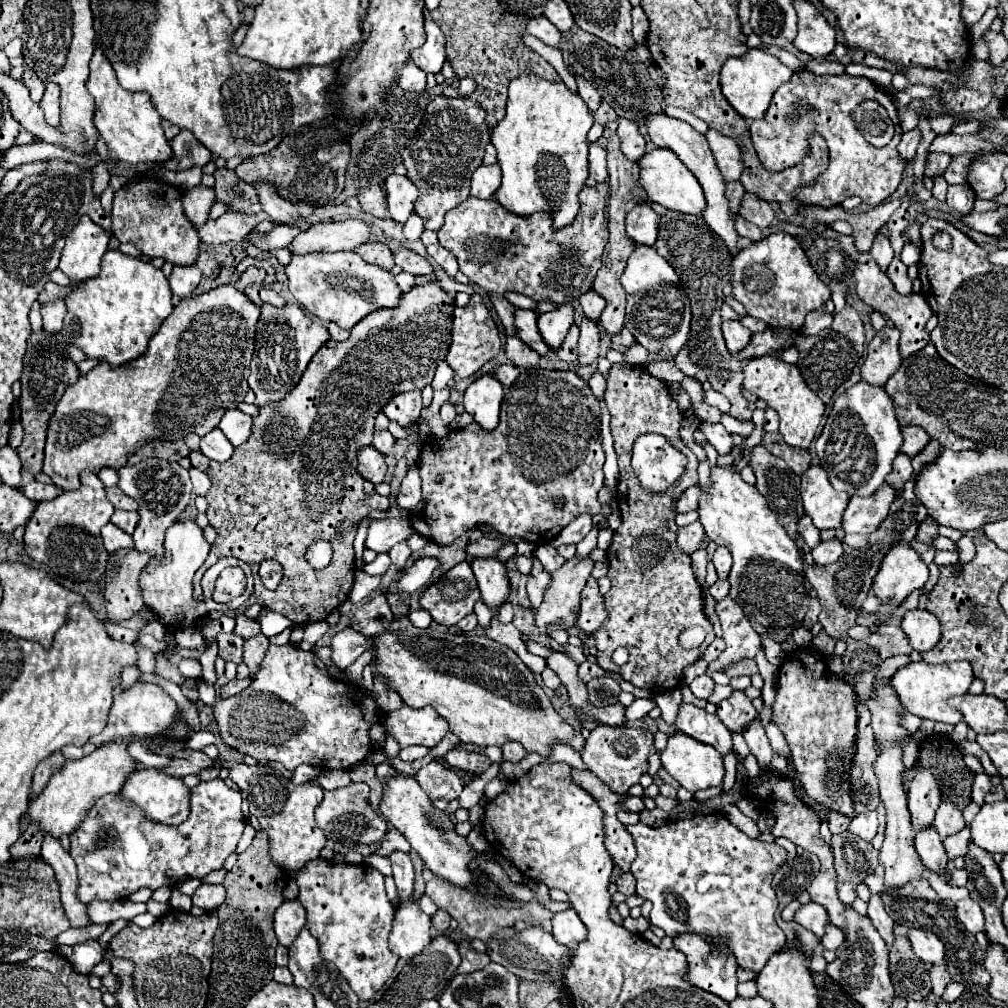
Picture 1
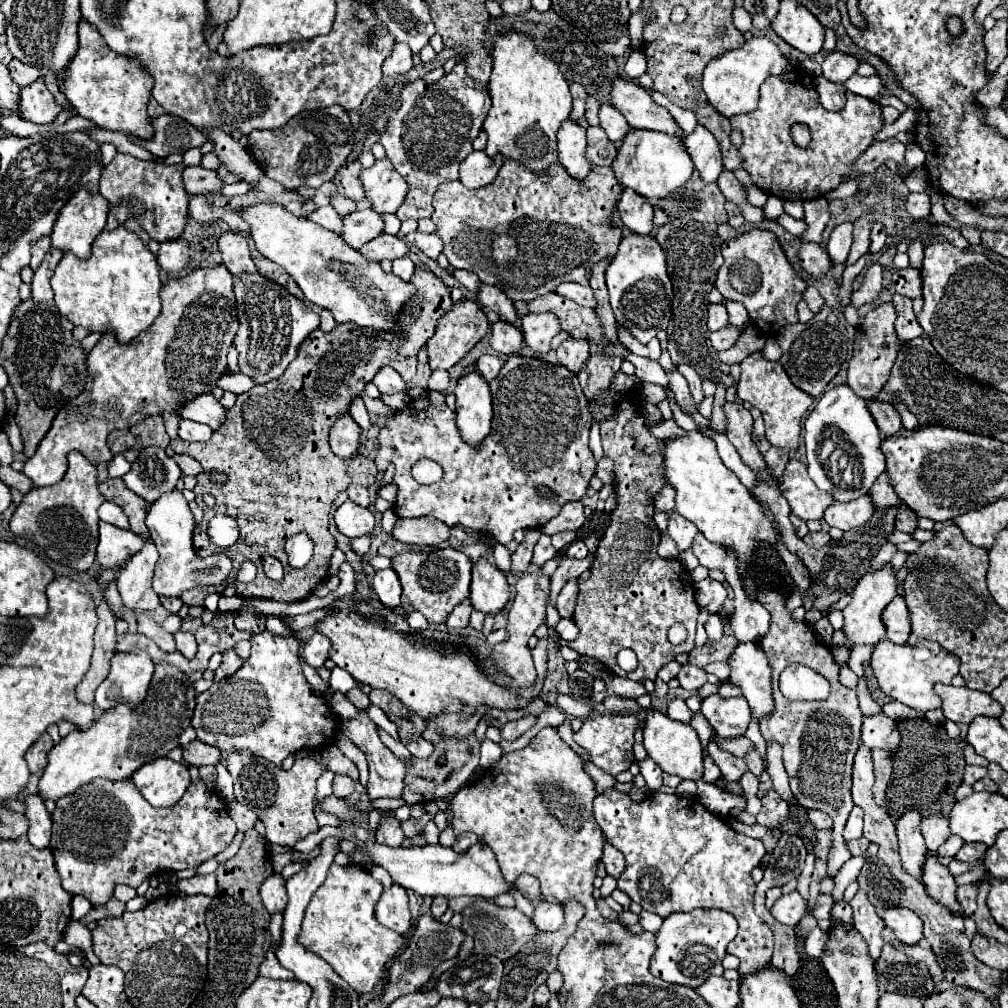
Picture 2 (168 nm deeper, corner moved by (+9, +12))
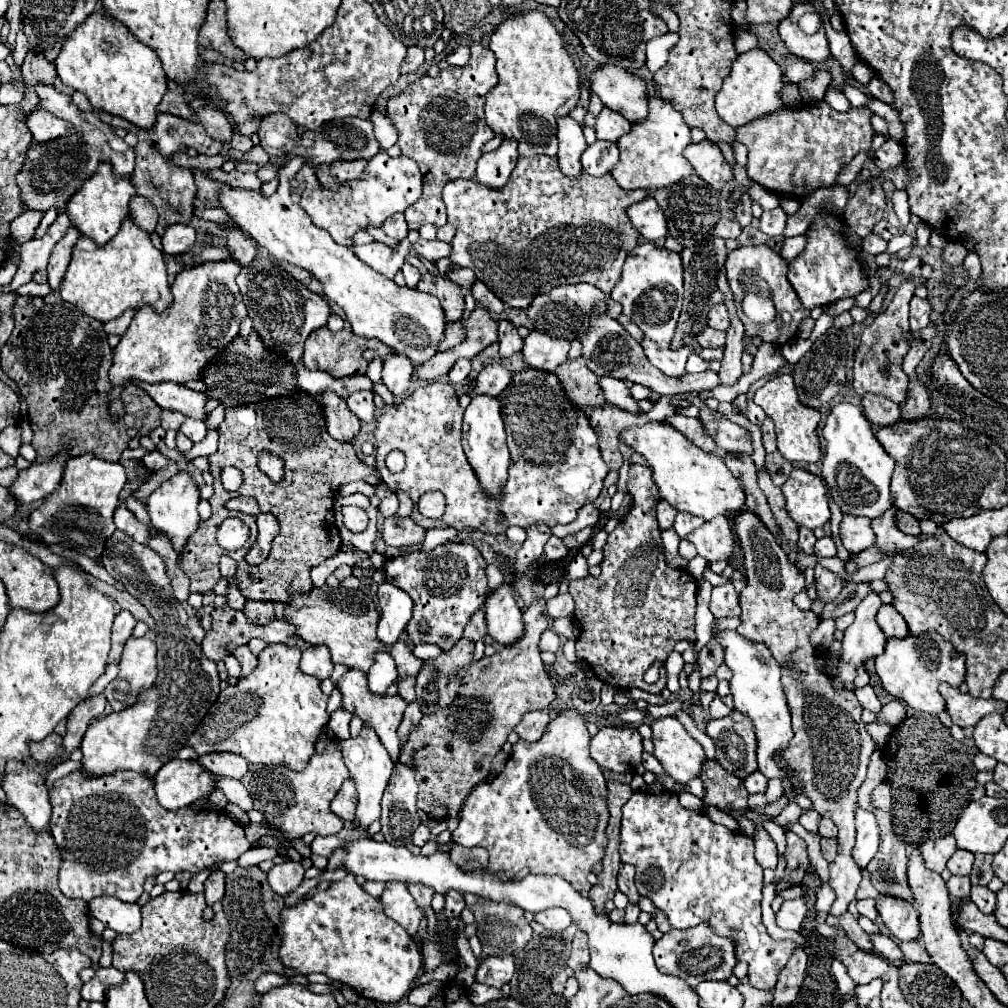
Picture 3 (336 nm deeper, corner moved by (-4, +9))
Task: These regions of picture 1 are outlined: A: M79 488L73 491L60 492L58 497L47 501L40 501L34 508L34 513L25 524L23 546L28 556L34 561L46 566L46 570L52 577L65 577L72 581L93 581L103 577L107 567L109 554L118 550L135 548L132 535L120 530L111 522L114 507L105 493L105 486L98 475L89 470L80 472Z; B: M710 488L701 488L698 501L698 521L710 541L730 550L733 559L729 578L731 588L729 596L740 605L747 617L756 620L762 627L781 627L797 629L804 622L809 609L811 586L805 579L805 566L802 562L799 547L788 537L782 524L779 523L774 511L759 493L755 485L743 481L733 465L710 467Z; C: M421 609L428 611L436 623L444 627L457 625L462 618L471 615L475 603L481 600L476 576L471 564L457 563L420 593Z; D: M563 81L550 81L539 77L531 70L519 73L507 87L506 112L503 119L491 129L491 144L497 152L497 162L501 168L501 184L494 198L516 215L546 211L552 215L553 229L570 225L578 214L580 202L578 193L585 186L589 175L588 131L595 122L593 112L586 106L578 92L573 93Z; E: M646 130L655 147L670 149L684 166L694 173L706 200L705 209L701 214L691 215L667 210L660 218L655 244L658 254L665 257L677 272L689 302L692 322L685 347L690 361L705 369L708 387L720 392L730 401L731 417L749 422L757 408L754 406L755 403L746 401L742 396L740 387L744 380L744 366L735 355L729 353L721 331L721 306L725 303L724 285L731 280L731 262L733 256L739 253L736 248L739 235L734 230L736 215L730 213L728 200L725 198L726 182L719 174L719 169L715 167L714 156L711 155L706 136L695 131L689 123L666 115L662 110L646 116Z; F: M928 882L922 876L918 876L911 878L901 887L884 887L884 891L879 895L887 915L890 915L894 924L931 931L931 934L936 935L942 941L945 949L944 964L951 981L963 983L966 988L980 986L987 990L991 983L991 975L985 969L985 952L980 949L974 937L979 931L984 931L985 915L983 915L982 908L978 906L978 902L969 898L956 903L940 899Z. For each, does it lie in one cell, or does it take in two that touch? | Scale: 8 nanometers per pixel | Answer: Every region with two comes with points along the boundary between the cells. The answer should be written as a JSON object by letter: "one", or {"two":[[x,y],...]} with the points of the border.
{"A":{"two":[[110,522],[100,530],[103,547],[109,553]]},"B":"one","C":"one","D":"one","E":{"two":[[701,214],[703,221],[725,242],[728,250],[733,255]]},"F":{"two":[[955,903],[954,913],[957,919],[974,934]]}}

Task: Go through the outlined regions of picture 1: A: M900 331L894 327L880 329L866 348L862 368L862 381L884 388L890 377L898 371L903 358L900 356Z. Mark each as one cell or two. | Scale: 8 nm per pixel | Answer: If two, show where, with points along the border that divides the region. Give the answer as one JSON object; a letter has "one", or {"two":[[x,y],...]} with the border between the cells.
{"A":"one"}

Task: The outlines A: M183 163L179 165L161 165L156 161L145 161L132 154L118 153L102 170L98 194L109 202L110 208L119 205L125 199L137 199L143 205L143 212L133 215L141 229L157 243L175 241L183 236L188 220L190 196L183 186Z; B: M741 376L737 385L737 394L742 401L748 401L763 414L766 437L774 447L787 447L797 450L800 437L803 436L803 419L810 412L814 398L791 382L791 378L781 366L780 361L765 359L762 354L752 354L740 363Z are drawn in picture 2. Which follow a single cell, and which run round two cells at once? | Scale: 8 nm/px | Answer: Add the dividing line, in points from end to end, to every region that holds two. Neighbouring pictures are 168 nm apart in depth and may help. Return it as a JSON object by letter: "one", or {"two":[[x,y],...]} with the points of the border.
{"A":"one","B":"one"}

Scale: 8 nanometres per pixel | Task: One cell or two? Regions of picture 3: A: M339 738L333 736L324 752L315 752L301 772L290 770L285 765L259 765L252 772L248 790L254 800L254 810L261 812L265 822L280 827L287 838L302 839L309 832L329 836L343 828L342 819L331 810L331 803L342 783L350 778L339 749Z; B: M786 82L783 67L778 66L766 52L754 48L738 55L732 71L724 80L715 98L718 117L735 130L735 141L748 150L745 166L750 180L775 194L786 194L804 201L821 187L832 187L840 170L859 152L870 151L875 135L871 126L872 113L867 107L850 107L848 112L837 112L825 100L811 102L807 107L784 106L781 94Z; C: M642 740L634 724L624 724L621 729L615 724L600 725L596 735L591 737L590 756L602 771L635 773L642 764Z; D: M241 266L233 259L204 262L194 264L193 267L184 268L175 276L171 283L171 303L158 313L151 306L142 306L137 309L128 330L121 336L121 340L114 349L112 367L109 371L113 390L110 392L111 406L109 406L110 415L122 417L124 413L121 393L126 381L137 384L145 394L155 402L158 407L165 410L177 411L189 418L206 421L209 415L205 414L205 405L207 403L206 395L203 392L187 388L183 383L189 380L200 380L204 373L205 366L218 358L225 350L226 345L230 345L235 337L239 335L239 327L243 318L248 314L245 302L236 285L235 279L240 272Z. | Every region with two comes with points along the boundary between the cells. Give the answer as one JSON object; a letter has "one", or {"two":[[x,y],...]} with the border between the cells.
{"A":"one","B":{"two":[[784,106],[768,115],[741,125],[735,131]]},"C":"one","D":{"two":[[131,381],[137,378],[148,382],[170,380],[182,383]]}}

